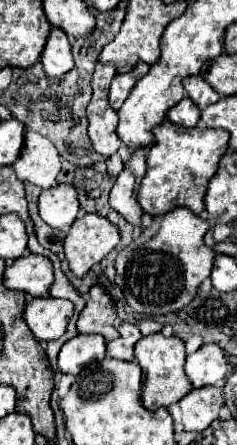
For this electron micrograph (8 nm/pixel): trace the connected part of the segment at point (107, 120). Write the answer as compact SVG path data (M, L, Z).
M96 64L94 76L92 76L92 100L88 104L88 136L92 140L92 146L102 156L112 156L120 148L120 138L116 134L118 126L118 114L108 104L108 88L112 78L116 76L116 68L108 64Z

